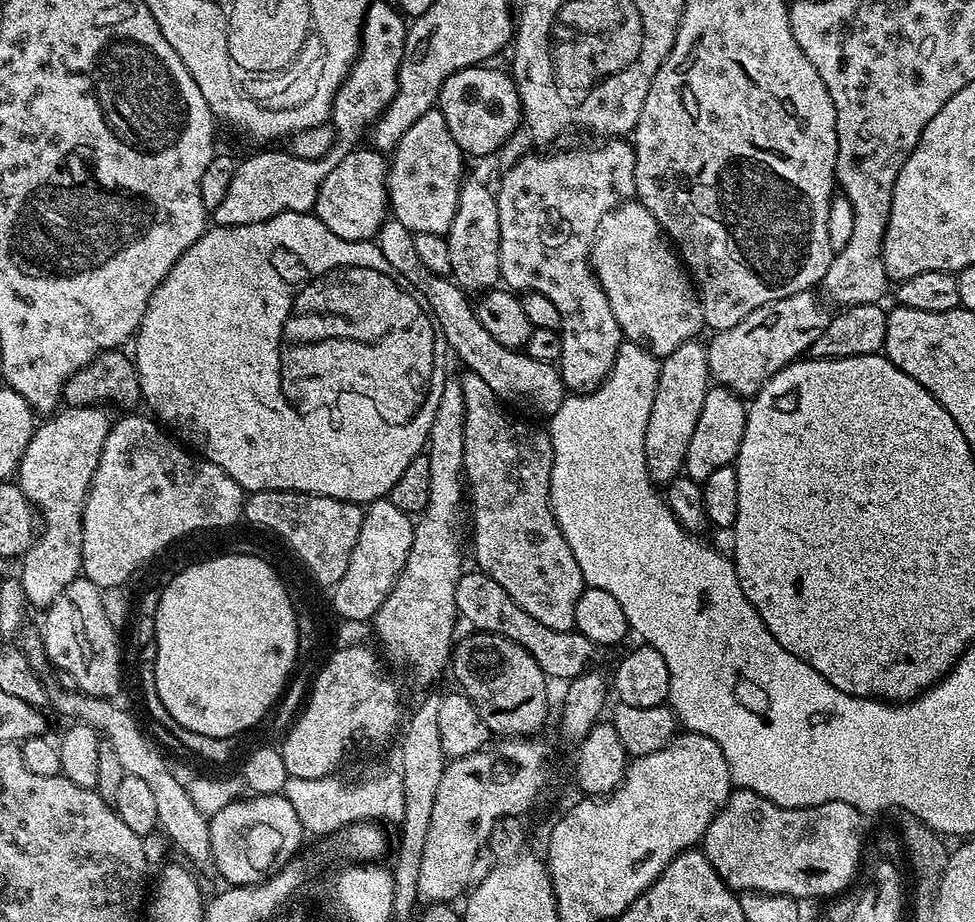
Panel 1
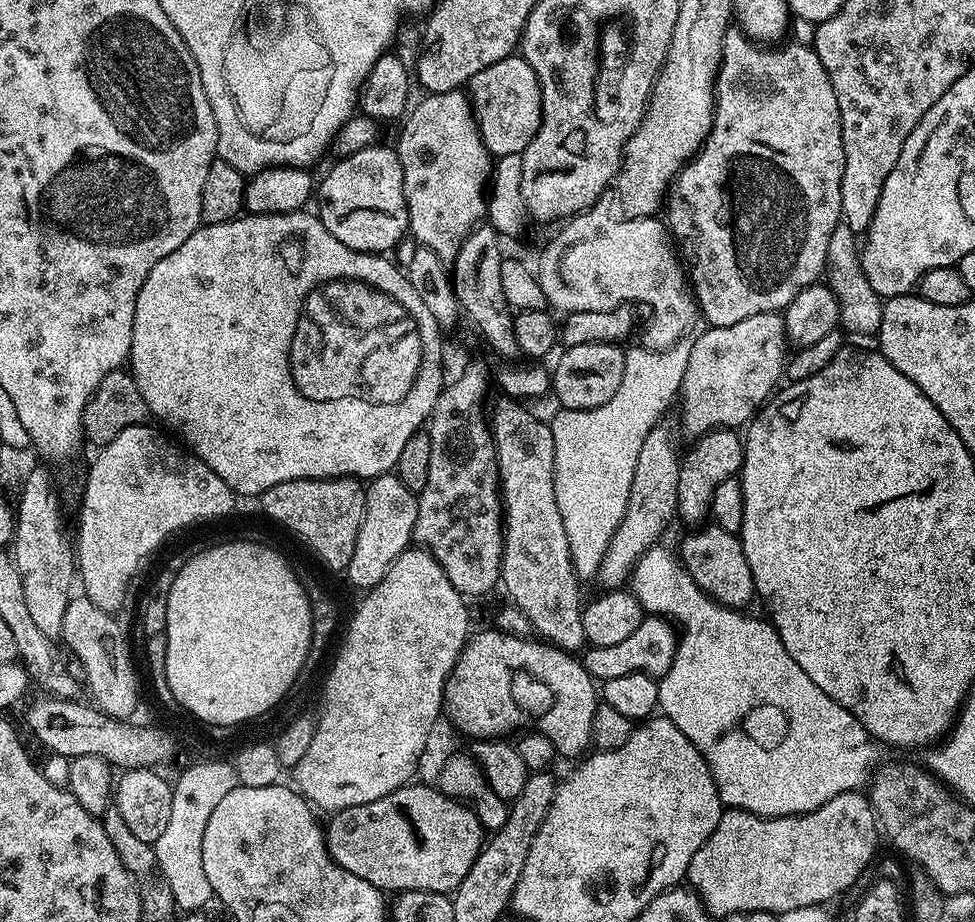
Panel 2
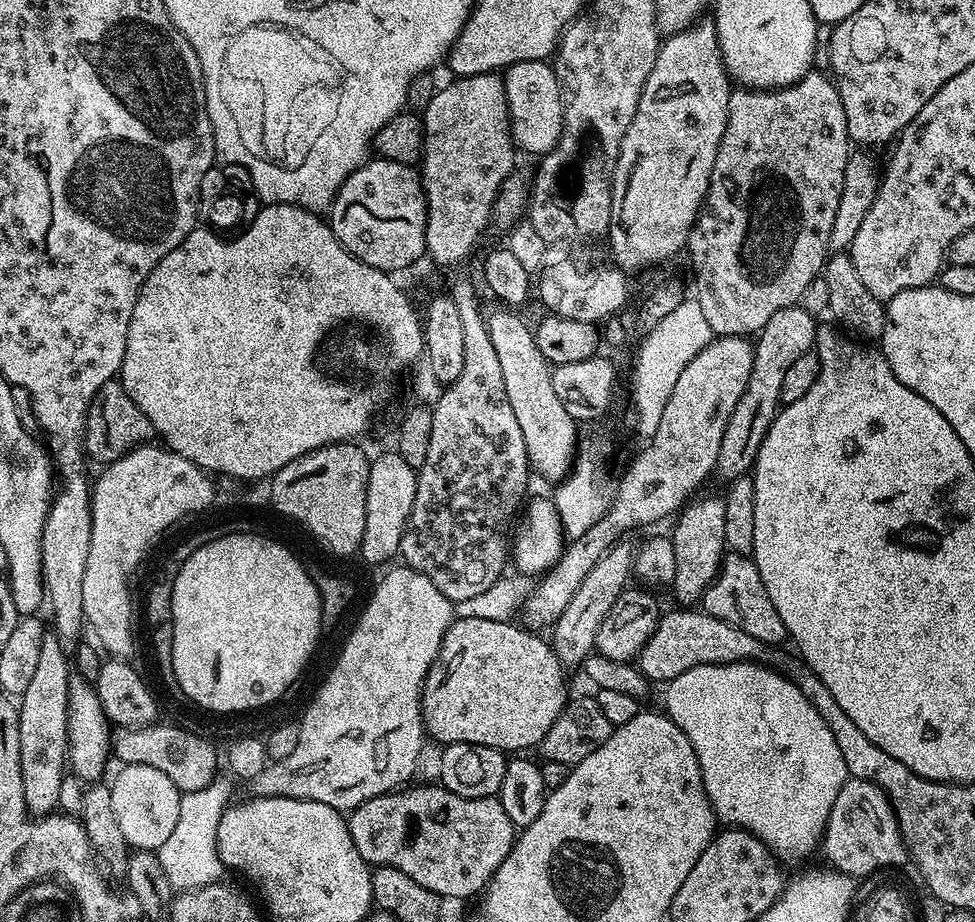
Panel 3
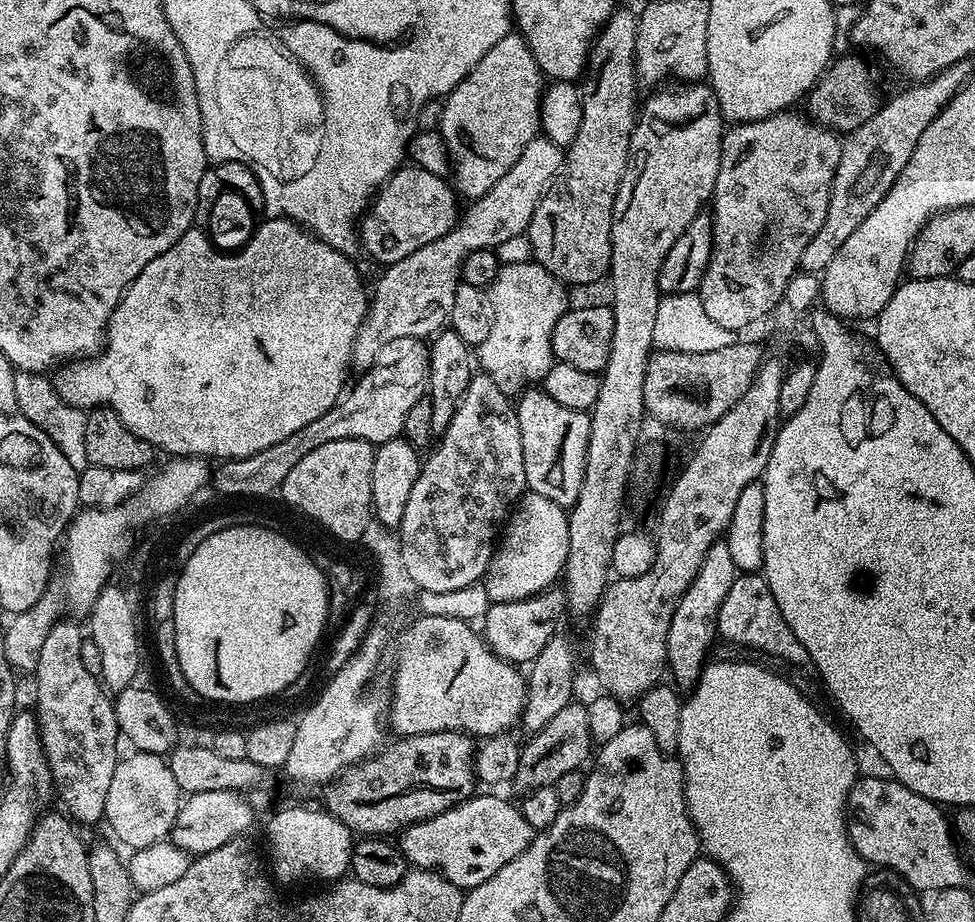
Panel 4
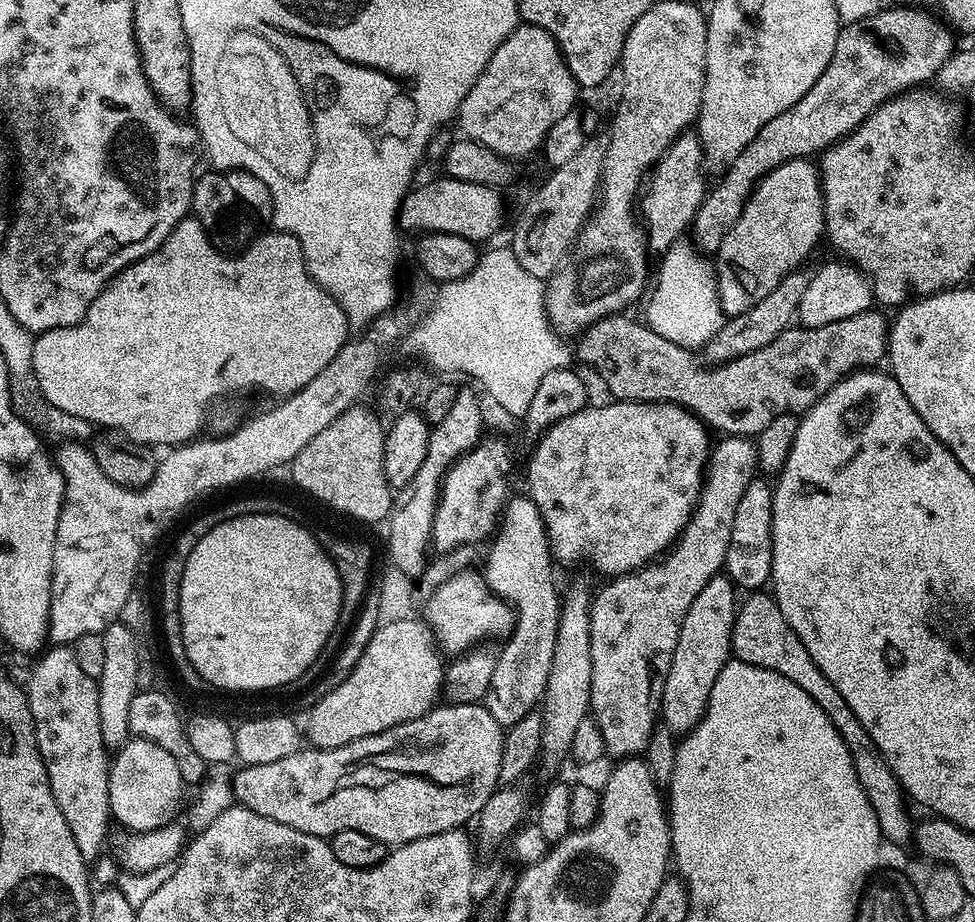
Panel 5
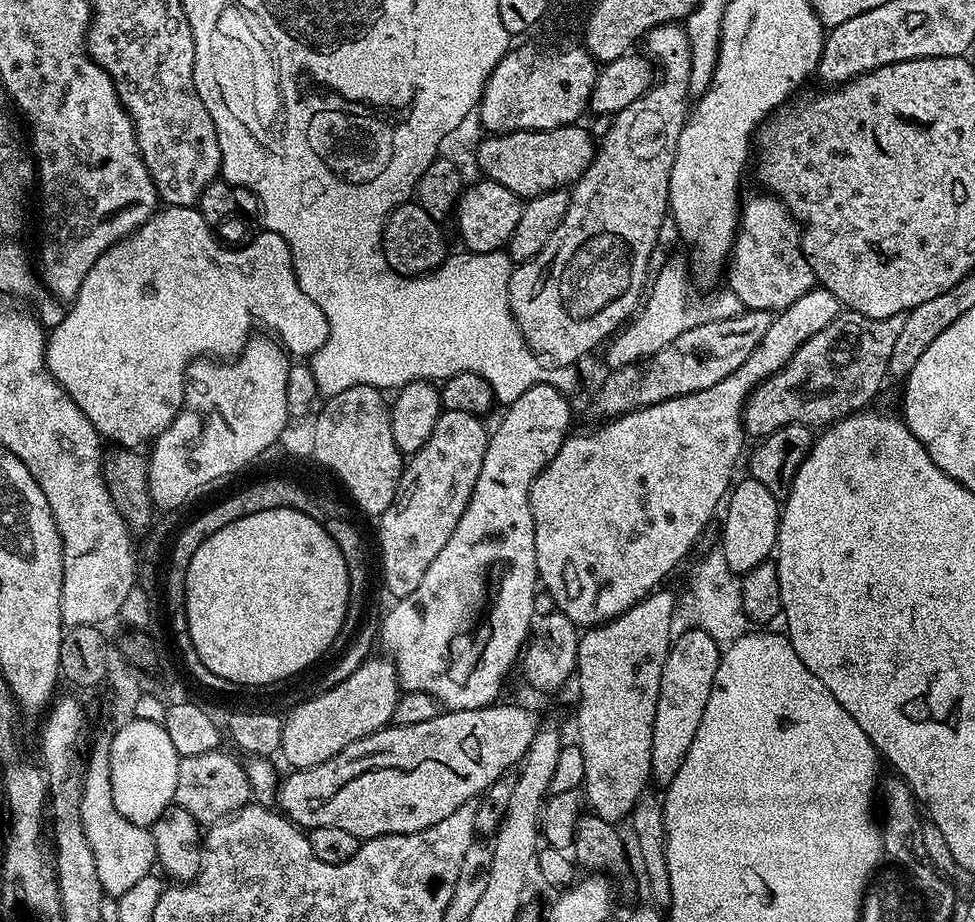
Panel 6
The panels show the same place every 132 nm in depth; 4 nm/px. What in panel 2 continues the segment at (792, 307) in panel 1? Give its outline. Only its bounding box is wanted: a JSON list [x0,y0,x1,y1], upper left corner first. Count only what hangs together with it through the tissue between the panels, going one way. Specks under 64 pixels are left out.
[678,312,786,438]

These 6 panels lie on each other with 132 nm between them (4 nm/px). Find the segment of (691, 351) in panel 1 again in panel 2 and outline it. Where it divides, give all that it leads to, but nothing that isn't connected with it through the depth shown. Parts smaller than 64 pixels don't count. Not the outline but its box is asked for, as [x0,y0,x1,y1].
[598,426,682,590]

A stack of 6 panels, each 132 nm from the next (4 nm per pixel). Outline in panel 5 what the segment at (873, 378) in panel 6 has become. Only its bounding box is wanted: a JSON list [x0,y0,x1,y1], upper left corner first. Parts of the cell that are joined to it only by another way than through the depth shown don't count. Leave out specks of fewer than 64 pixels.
[574,310,890,438]

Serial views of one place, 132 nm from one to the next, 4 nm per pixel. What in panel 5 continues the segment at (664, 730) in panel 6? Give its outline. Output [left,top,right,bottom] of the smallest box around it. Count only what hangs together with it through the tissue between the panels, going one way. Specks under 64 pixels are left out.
[658,574,738,734]

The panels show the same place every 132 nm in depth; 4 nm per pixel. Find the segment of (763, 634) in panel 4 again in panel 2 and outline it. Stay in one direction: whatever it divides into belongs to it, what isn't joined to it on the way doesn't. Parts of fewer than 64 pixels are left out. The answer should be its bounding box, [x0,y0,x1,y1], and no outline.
[678,524,755,610]

